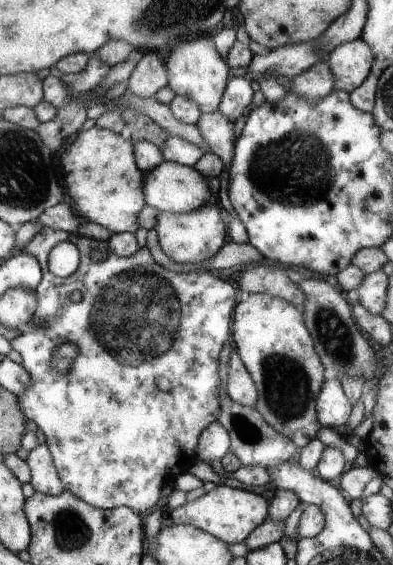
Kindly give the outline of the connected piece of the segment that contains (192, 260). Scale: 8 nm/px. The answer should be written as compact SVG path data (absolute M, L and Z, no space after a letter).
M206 204L188 213L160 211L155 225L161 250L177 264L192 264L199 267L210 261L225 245L225 226L221 222L221 210Z

